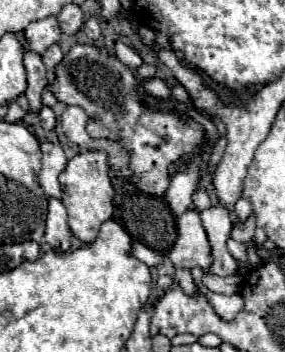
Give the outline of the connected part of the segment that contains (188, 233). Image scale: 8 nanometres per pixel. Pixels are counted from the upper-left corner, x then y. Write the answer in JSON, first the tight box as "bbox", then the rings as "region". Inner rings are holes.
{"bbox":[169,212,213,274],"region":[[[197,212],[181,214],[177,218],[177,232],[179,232],[177,242],[169,252],[173,266],[187,270],[199,266],[207,274],[209,266],[213,264],[213,256],[199,214]]]}

